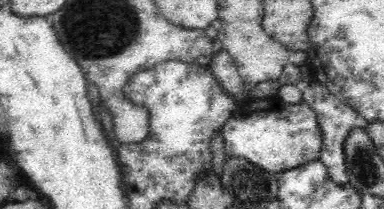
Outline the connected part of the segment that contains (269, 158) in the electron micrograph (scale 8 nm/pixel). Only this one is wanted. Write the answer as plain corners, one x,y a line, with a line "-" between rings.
270,98
243,99
236,104
236,115
230,114
230,118
221,127
221,134
224,138
224,153
228,158
242,158
250,164
268,171
271,175
280,174
283,171
295,169
296,167
320,160
322,150
322,132
317,115
307,103
302,100
297,104
287,104
276,107

